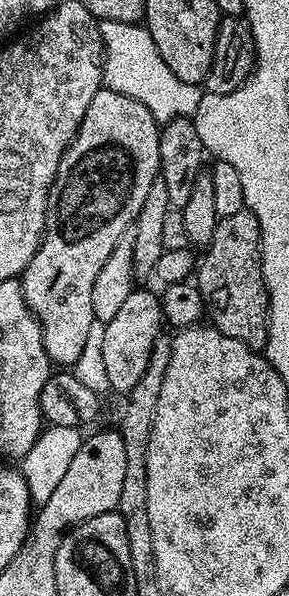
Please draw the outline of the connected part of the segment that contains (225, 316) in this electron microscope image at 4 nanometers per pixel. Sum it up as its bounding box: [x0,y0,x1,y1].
[196,207,270,350]

